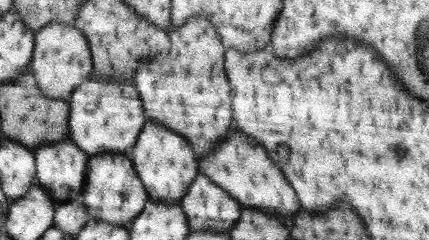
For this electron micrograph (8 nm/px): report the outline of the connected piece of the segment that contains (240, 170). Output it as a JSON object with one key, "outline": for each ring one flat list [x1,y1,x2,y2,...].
{"outline":[[235,127,229,134,232,136,227,136,228,140,224,140,224,144,220,144,212,156,200,157,200,174,215,181,224,192,230,193,232,198,246,208,250,207,250,210,258,210,292,224,301,210,301,204,284,174,270,162,266,150,254,138,240,134,240,130]]}

